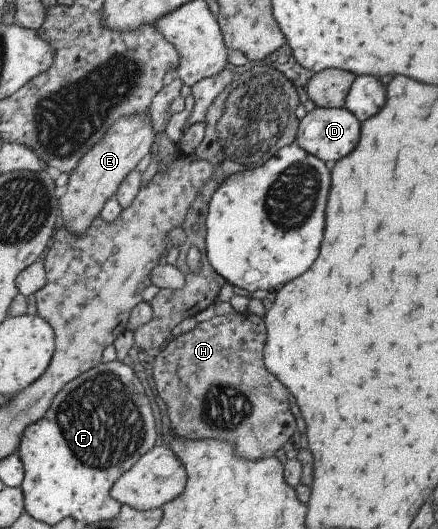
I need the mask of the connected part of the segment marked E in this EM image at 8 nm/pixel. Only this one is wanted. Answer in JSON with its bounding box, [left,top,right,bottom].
[57,113,153,233]

